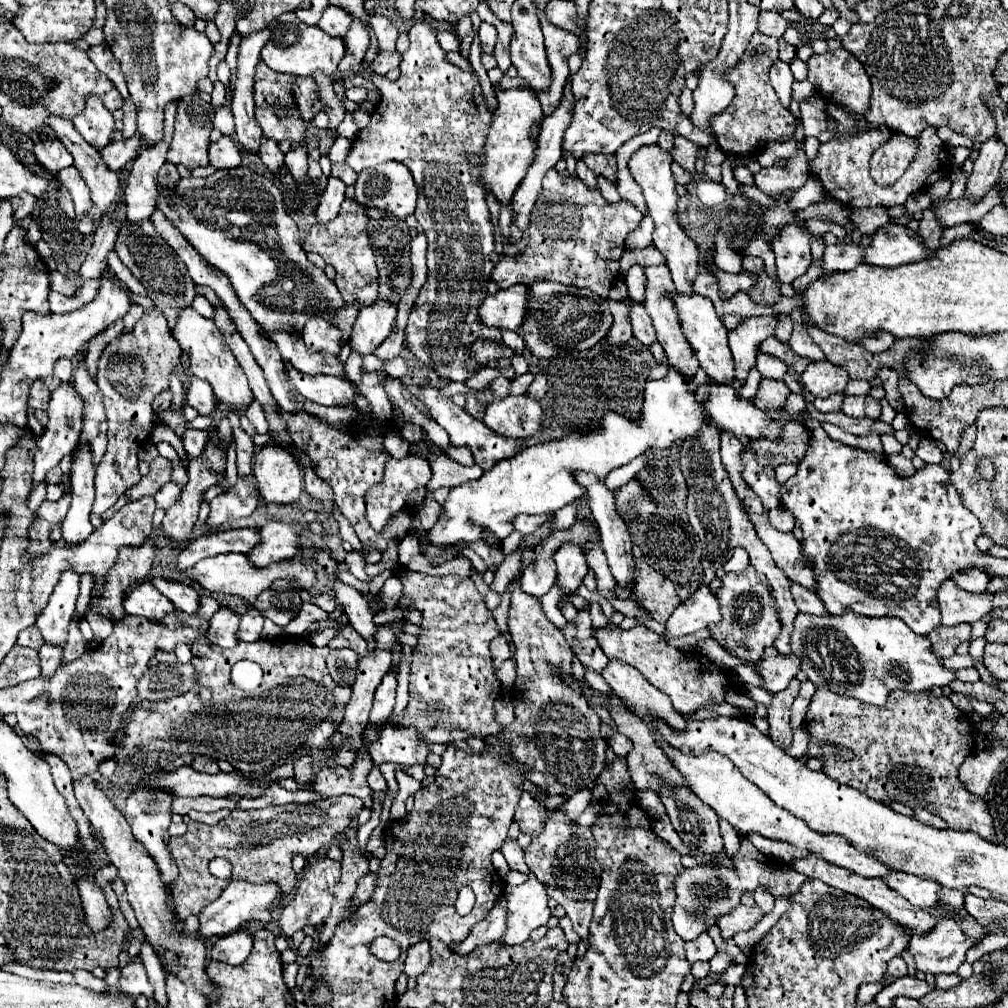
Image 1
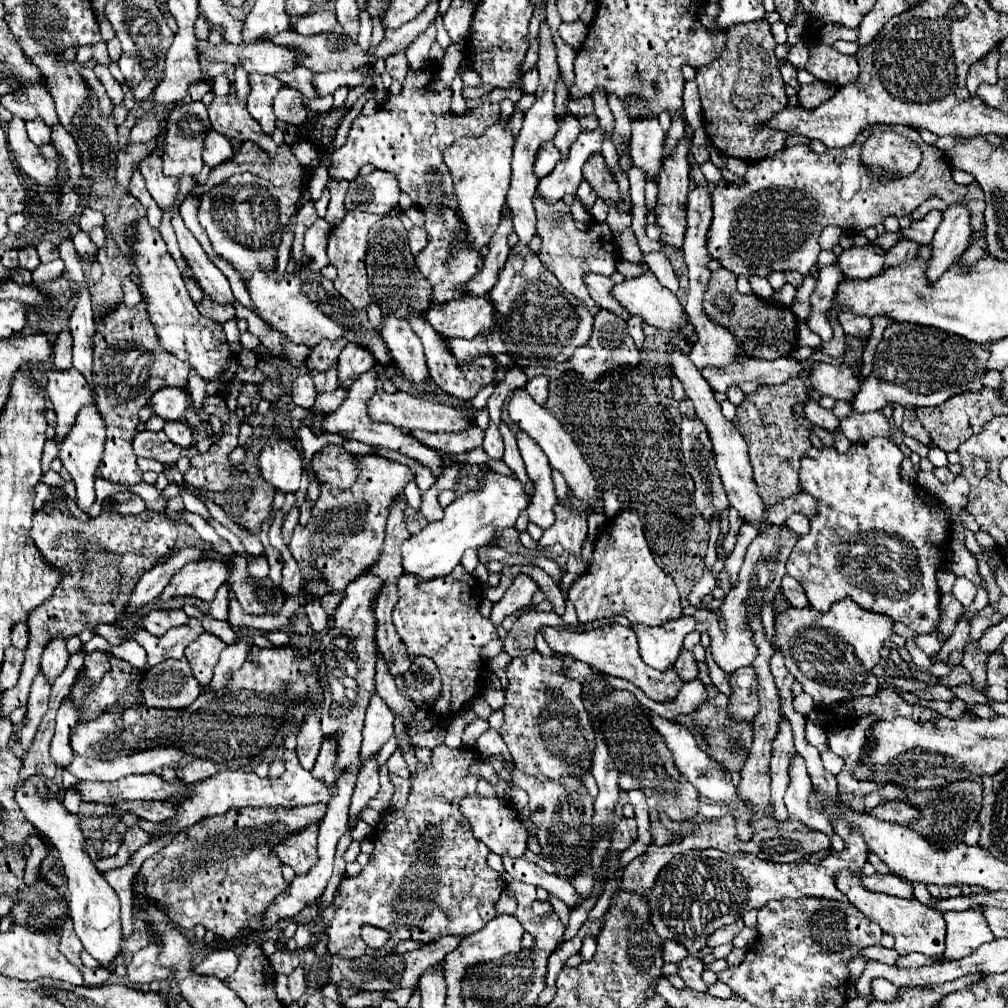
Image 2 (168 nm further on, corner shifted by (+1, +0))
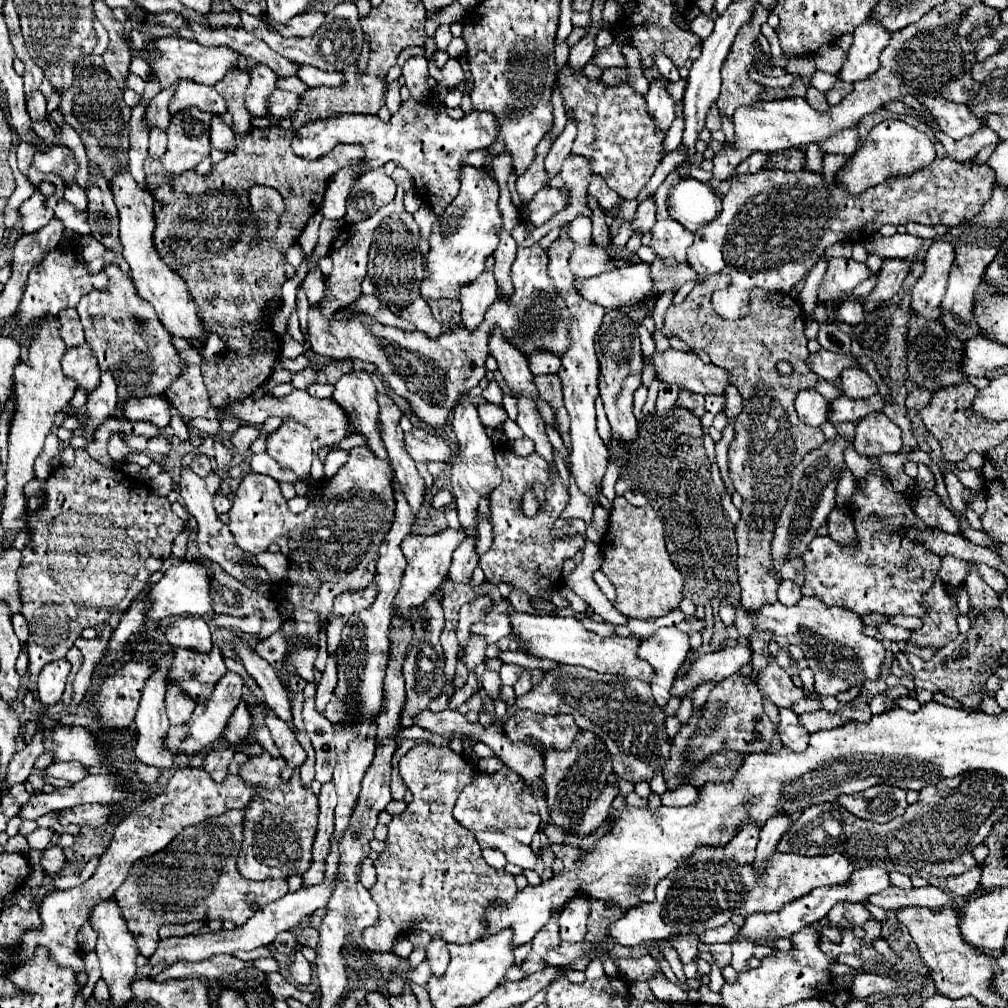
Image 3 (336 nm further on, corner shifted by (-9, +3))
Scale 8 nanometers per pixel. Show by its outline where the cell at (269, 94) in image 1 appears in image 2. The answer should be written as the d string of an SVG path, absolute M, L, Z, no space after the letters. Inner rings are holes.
M250 74L250 86L252 92L248 96L248 112L254 120L260 122L262 130L272 136L276 130L276 114L274 114L274 98L276 92L282 88L280 80L276 76L258 76Z

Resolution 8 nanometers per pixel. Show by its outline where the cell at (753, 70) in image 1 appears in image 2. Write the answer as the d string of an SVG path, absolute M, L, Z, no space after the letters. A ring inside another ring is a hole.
M766 20L732 26L726 30L726 34L728 42L722 54L696 72L696 84L700 88L704 112L704 128L710 128L706 130L706 136L722 154L744 162L758 162L782 150L786 140L792 136L792 132L782 132L768 126L770 118L788 106L784 80L776 66L776 40Z

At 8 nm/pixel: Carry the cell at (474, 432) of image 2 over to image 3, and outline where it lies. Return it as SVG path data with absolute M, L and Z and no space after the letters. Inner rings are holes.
M412 429L404 433L404 443L414 461L446 461L450 457L450 445L424 429Z

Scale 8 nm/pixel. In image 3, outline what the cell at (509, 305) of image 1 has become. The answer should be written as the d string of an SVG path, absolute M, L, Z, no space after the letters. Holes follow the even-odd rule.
M414 299L406 309L398 313L398 317L410 321L416 327L416 331L428 337L438 337L440 333L450 333L456 329L456 327L444 327L442 323L438 323L424 299Z

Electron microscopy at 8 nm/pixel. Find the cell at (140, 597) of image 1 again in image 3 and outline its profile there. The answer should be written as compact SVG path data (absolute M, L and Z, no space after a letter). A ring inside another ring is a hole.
M176 617L166 631L166 639L174 647L192 651L204 651L212 645L210 629L202 617Z

